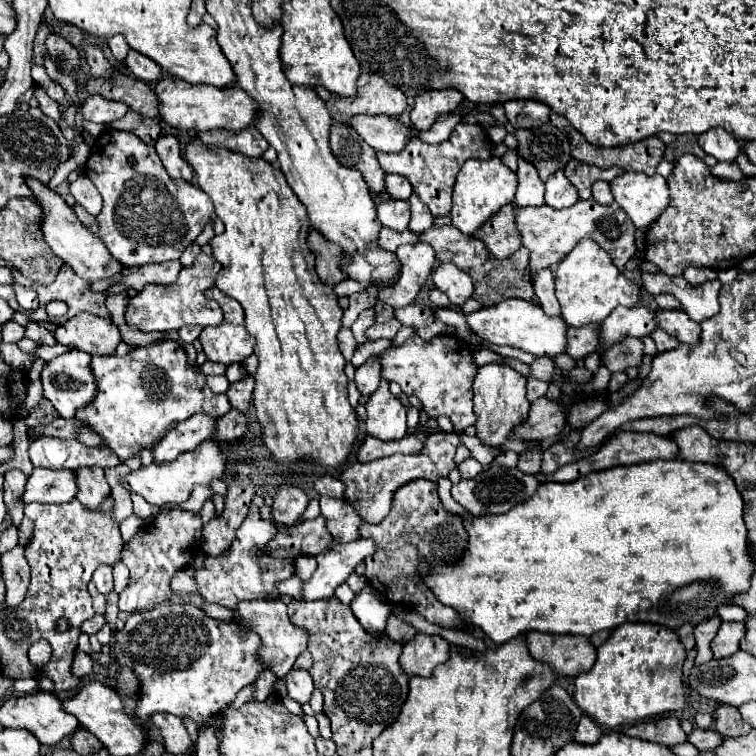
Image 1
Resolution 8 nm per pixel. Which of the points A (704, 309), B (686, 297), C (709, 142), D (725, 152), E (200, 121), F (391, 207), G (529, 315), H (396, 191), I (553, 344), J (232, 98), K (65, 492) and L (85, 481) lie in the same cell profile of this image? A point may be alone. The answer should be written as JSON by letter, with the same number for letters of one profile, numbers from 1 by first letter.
{"A":1,"B":1,"C":2,"D":2,"E":3,"F":4,"G":5,"H":6,"I":5,"J":3,"K":7,"L":8}

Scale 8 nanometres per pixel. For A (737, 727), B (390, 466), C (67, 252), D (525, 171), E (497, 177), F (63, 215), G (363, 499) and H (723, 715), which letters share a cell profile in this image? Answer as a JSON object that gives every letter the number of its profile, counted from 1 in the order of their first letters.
{"A":1,"B":2,"C":3,"D":4,"E":5,"F":3,"G":2,"H":1}

